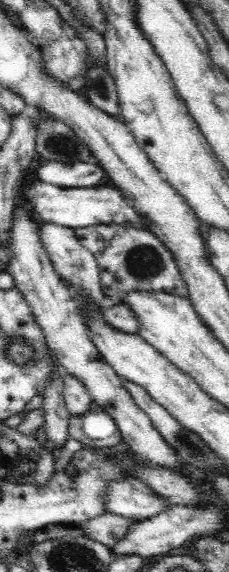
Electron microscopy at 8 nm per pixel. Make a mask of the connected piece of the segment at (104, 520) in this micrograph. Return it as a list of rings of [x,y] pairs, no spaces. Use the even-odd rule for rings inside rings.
[[[106,512],[76,526],[84,532],[85,537],[103,543],[111,549],[111,546],[115,546],[129,532],[131,524],[133,521],[130,518]]]

